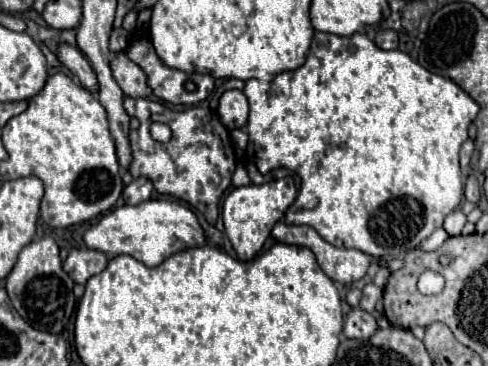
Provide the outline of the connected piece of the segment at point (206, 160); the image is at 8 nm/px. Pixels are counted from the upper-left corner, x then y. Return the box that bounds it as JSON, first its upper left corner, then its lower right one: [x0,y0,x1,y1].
[125,97,235,225]

